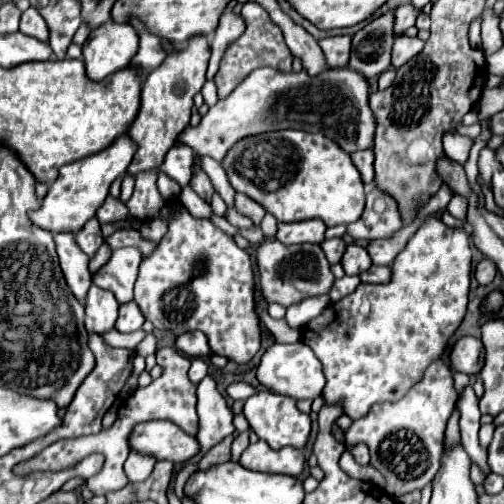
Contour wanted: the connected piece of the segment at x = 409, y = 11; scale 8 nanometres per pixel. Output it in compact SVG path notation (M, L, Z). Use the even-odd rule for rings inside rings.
M411 3L401 5L395 13L395 37L401 37L409 27L413 27L417 15L419 15L419 11L415 11Z

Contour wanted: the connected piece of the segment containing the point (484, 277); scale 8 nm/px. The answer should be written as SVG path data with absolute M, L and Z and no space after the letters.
M489 259L479 261L477 267L475 267L475 279L477 279L479 285L487 285L487 283L491 283L493 277L495 277L495 273L497 273L497 267L495 267L493 261L489 261Z

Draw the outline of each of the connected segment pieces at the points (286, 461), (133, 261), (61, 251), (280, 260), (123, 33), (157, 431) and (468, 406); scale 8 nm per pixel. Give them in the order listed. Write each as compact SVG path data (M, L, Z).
M257 441L253 445L249 445L239 463L245 469L251 471L261 471L261 473L285 473L285 475L293 475L297 477L303 471L303 463L305 457L299 449L295 447L285 447L285 449L271 449L265 441Z
M137 247L117 249L113 251L109 263L103 265L99 273L93 275L93 283L101 289L109 289L121 305L131 303L139 263L141 263L141 251Z
M57 233L55 243L57 243L59 263L69 289L77 299L85 299L91 287L91 273L87 269L89 257L77 247L73 235L69 233Z
M267 239L257 249L259 265L259 283L261 293L267 303L281 303L285 307L299 303L301 299L329 293L335 277L329 269L325 253L319 245L301 243L301 245L283 245L279 239Z
M107 21L93 29L83 43L83 61L87 75L93 81L101 81L107 75L125 69L139 49L139 37L135 29L125 23Z
M143 421L133 427L129 449L155 461L181 463L199 453L199 443L171 421Z
M467 385L459 393L459 399L457 399L455 407L459 411L459 427L461 427L461 445L463 445L463 449L481 467L483 473L491 473L489 467L487 467L487 451L483 451L479 447L479 439L477 439L481 411L479 411L479 397L475 395L471 385Z

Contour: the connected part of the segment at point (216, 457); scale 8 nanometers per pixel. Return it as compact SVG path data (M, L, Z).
M233 435L225 437L221 443L217 443L203 459L201 459L201 471L207 471L219 463L229 461L229 451L231 451L231 443L233 443Z

